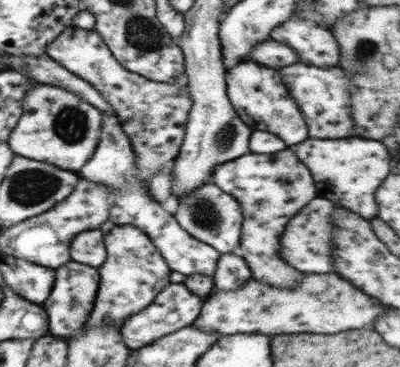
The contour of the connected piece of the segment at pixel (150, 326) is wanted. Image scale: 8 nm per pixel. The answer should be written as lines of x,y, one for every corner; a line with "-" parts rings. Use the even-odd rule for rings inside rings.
167,285
155,299
153,305
145,307
145,311
139,311
137,315
126,319
120,328
125,346
130,350
154,343
159,337
169,335
178,329
193,325
193,321
199,317
199,311
203,307
203,297
197,297
187,291
188,287
183,285

